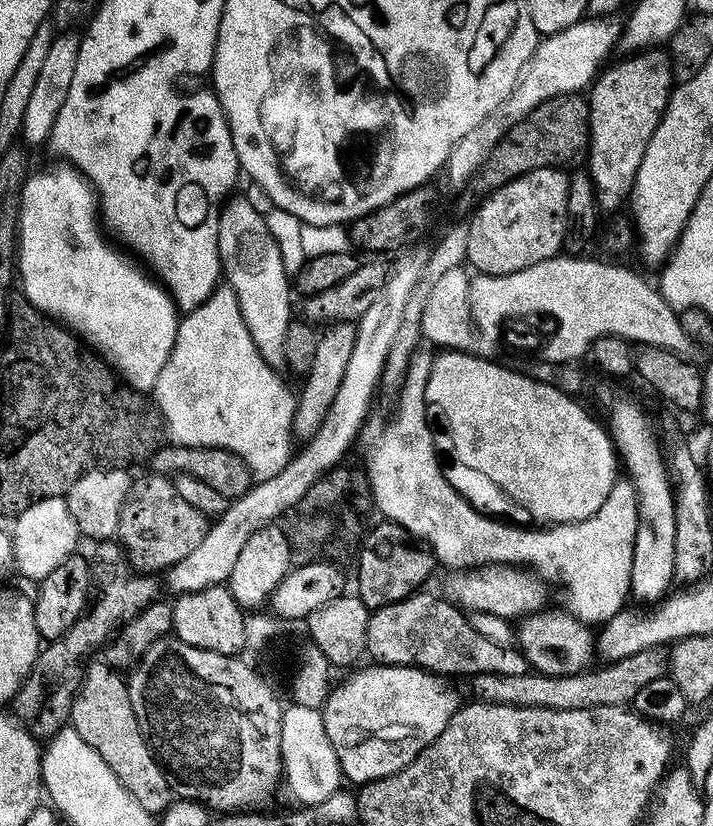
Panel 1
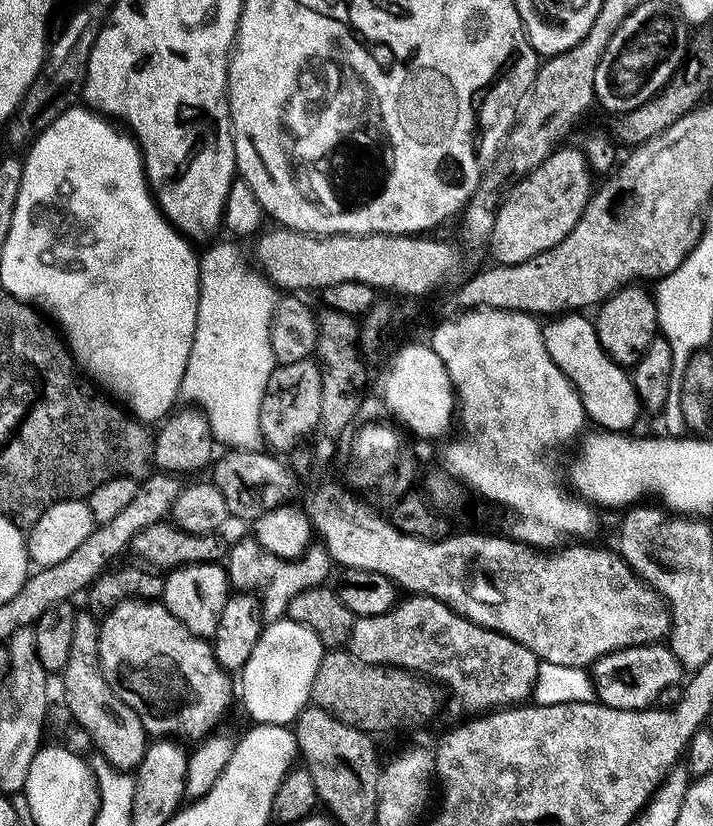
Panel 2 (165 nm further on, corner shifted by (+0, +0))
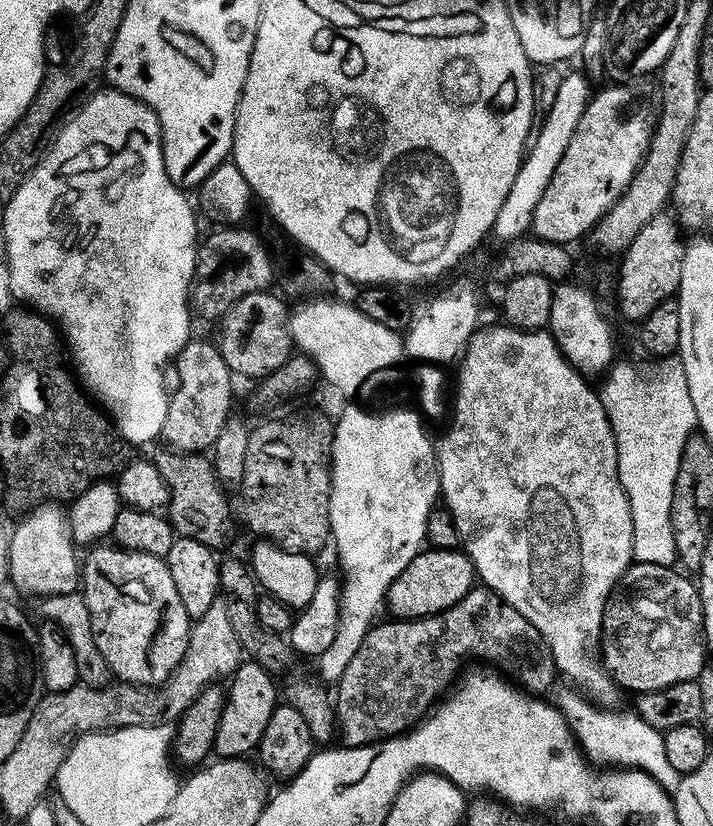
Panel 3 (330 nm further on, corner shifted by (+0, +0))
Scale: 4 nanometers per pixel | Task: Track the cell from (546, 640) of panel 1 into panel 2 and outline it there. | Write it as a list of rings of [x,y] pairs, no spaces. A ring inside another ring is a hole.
[[[667,643],[633,644],[630,648],[619,648],[590,665],[591,684],[599,703],[618,710],[638,710],[653,707],[667,688],[680,680],[680,660]]]

